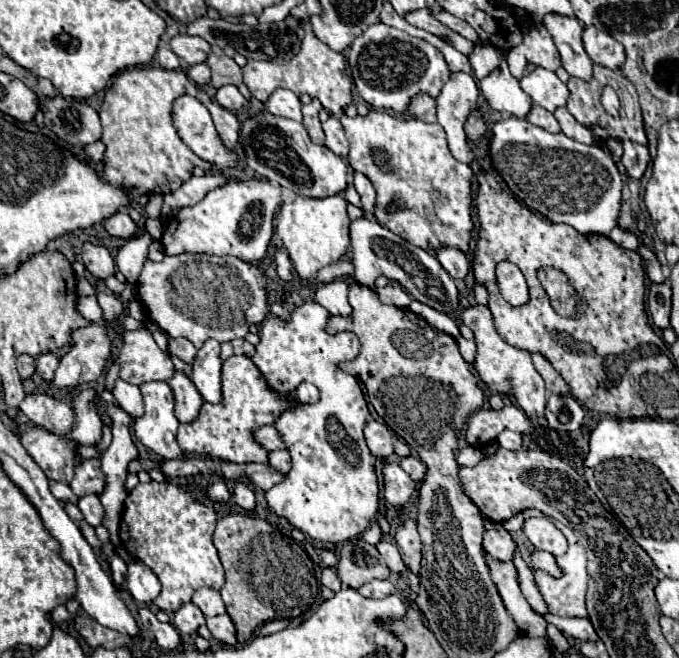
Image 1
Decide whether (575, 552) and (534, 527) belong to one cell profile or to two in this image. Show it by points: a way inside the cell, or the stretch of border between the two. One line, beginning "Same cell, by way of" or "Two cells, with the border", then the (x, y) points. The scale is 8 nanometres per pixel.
Two cells, with the border (526, 520), (545, 516), (563, 532), (568, 540), (568, 550), (566, 554), (556, 557)

